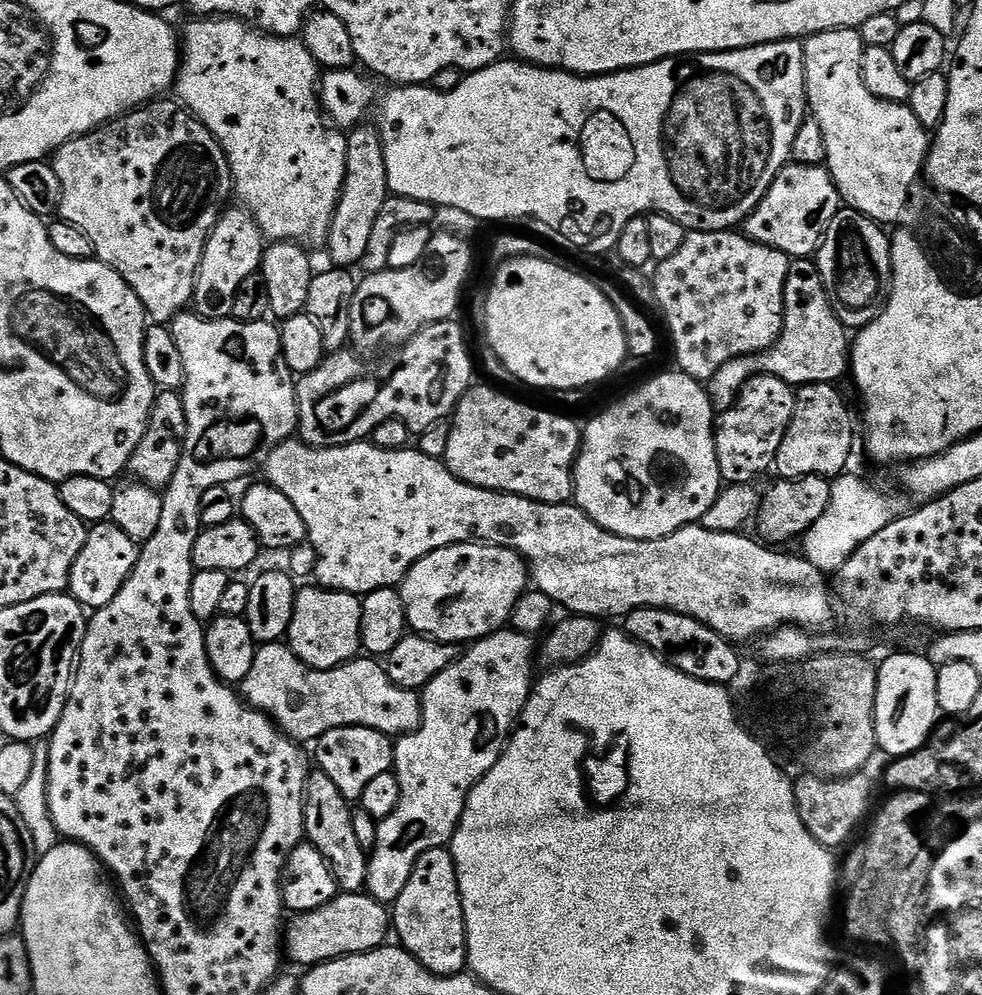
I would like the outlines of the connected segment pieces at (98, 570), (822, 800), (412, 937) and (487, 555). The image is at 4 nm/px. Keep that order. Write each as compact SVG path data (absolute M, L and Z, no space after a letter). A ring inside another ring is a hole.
M96 522L88 529L86 546L82 546L82 554L74 558L72 573L68 579L68 588L85 609L95 610L106 606L122 590L122 586L130 578L134 566L140 557L141 545L132 540L126 530L111 522Z
M861 770L849 776L825 778L820 774L795 777L796 805L798 814L810 830L812 837L829 850L836 850L839 844L844 844L852 836L852 831L865 823L872 804L872 780L867 771ZM868 807L869 812L868 812ZM864 815L865 820L864 820ZM864 820L864 821L863 821Z
M447 847L431 848L421 854L412 871L410 882L406 882L406 890L402 890L402 894L398 894L394 901L390 916L394 921L395 935L396 932L400 935L399 943L419 957L427 968L438 974L465 971L468 962L468 931L464 925L464 906L460 897L458 870Z
M469 542L466 544L451 544L445 548L434 550L430 554L426 554L416 563L406 575L404 582L399 589L400 597L404 603L406 610L406 618L408 619L408 627L413 633L421 636L430 636L437 640L441 640L443 644L455 644L457 646L467 645L469 642L475 641L481 636L488 636L493 630L501 627L500 620L507 621L512 611L515 610L517 597L523 595L526 591L526 561L523 556L516 553L512 548L504 548L501 544L491 542Z

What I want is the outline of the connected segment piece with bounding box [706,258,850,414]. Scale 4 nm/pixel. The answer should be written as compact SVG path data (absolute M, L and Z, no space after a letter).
M796 258L788 265L784 295L784 325L780 337L767 352L755 356L734 358L706 381L712 397L713 413L730 410L746 381L754 376L773 376L793 386L831 384L845 379L850 368L850 332L830 306L824 283L815 263L808 258Z

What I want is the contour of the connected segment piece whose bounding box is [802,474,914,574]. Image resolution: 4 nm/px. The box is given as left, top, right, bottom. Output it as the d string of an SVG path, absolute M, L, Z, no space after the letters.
M841 474L832 480L830 504L822 513L822 518L814 526L810 526L802 536L804 549L802 555L814 566L818 566L825 574L834 574L866 542L866 538L874 538L878 530L890 526L903 516L909 516L914 511L913 497L903 491L895 490L887 496L879 492L872 484L867 484L860 476Z

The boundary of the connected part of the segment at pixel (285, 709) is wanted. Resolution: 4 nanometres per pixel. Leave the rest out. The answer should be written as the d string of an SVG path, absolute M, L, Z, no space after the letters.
M287 643L260 644L254 666L242 682L243 697L273 717L300 742L319 741L335 728L363 726L385 734L407 734L420 724L422 696L389 678L379 659L353 658L336 668L309 668Z

